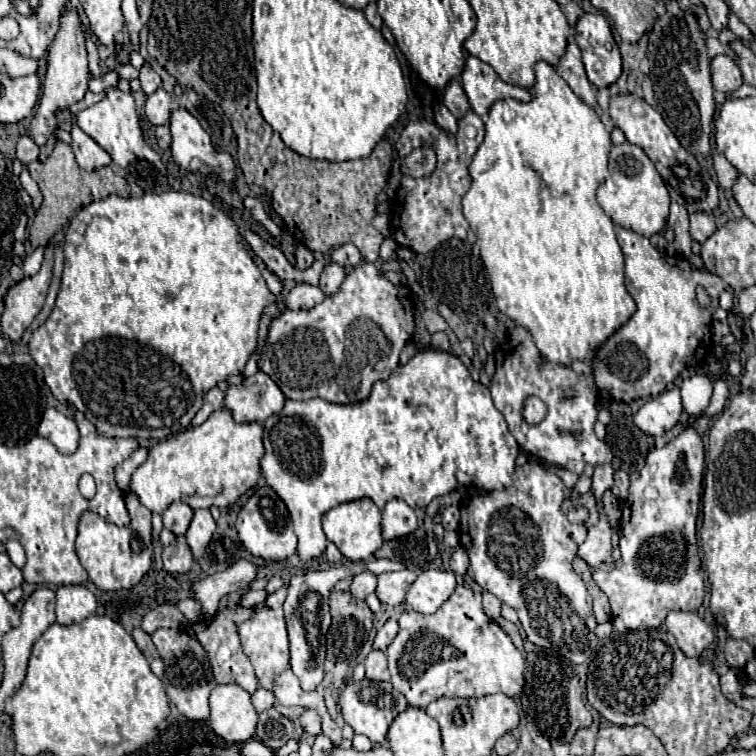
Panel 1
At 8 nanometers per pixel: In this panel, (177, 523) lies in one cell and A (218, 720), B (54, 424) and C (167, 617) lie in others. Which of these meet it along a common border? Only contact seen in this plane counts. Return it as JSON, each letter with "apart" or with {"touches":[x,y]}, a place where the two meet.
{"A":"apart","B":"apart","C":"apart"}

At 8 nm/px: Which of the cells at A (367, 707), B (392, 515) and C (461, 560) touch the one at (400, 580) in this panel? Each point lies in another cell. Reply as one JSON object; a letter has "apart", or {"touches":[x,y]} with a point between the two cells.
{"A":"apart","B":"apart","C":"apart"}

